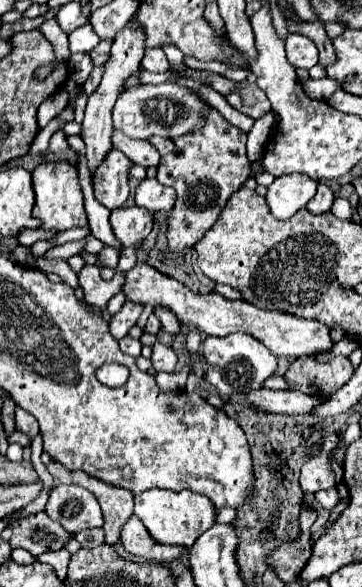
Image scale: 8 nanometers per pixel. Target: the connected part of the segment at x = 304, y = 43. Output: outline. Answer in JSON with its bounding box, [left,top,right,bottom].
[285,33,319,69]

